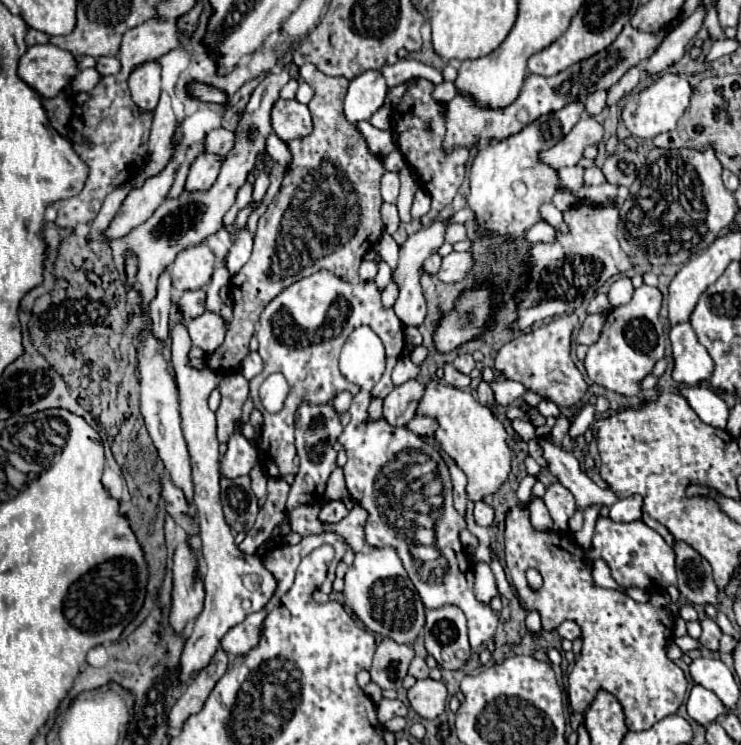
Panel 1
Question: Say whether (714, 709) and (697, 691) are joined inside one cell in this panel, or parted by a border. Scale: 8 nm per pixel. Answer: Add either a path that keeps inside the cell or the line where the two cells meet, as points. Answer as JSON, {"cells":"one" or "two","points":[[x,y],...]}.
{"cells":"one","points":[[702,709]]}

